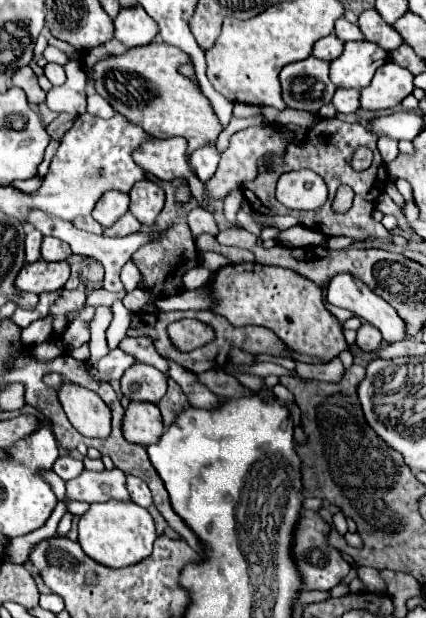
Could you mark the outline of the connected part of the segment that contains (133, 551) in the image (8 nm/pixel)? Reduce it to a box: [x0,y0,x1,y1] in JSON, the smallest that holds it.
[79,501,157,569]

